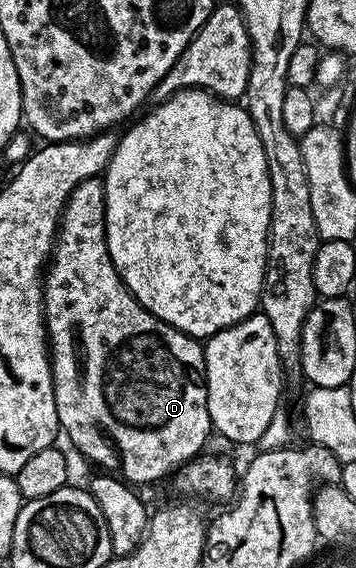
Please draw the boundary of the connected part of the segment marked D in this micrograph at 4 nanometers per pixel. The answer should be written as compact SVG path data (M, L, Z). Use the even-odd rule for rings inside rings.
M97 176L90 180L82 180L70 192L64 210L60 213L60 225L56 231L56 245L52 248L52 256L43 275L44 283L44 325L48 328L50 339L50 357L52 359L52 383L54 384L54 400L60 421L60 430L68 433L68 438L89 458L97 462L100 468L115 472L123 481L129 484L136 482L156 482L168 473L179 471L185 462L191 462L205 449L208 434L213 433L210 412L208 411L208 385L204 371L204 347L197 339L184 334L178 328L166 324L158 316L143 306L141 302L128 291L128 285L120 279L120 273L110 260L110 252L106 244L106 192L104 179Z

